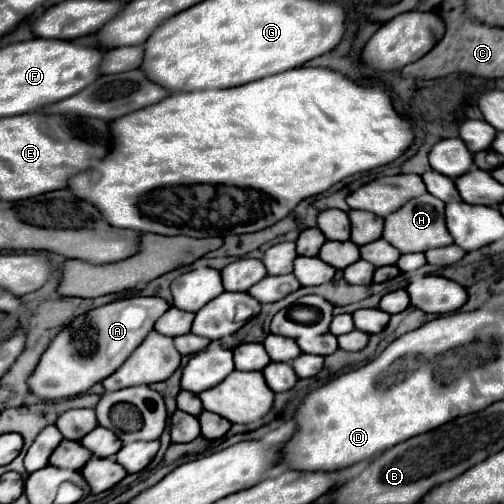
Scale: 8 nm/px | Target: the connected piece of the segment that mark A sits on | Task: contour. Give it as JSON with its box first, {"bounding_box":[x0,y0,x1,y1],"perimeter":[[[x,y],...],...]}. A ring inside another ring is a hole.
{"bounding_box":[29,297,171,399],"perimeter":[[[127,297],[109,305],[97,307],[73,319],[43,353],[37,369],[29,377],[29,389],[41,399],[67,399],[85,393],[95,383],[115,373],[123,361],[143,343],[153,331],[155,321],[171,305],[161,297]],[[95,339],[95,349],[93,347]]]}

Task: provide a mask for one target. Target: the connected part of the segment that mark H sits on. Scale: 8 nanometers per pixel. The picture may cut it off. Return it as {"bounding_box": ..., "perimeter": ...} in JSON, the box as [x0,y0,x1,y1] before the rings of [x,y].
{"bounding_box":[383,193,453,253],"perimeter":[[[425,193],[421,197],[411,199],[409,203],[405,203],[401,209],[397,209],[395,213],[391,213],[389,217],[385,217],[385,231],[383,237],[397,247],[401,253],[417,253],[417,251],[427,251],[431,247],[411,247],[411,245],[451,245],[453,237],[449,235],[447,227],[445,227],[445,203],[439,201],[437,197]]]}

